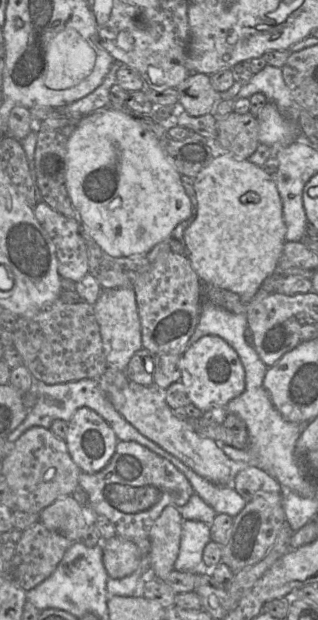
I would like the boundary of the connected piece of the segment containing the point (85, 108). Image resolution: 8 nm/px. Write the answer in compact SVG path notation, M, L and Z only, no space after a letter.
M114 61L103 82L93 92L63 108L57 109L62 110L64 113L86 116L108 107L110 105L109 92L111 87L116 84L116 73L121 65L124 64Z

